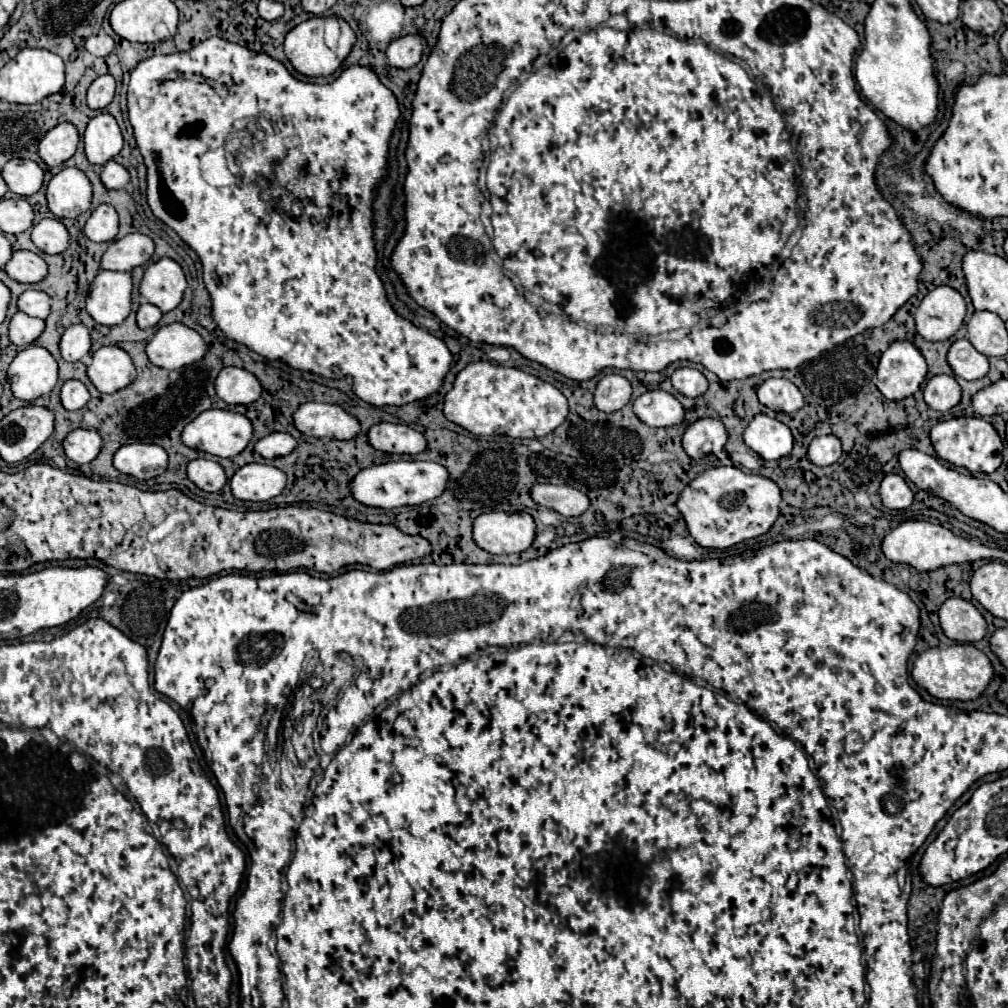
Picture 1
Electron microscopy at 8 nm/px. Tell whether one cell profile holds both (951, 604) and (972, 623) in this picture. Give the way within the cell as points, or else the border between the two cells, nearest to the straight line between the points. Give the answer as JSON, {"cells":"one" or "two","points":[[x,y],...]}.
{"cells":"one","points":[[963,615]]}

